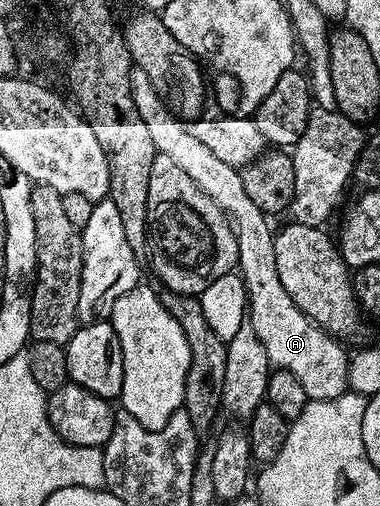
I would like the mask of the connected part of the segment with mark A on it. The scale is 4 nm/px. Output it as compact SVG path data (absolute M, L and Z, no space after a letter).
M136 67L130 70L130 86L132 99L136 103L136 111L140 111L140 119L148 127L155 153L168 155L184 175L188 175L222 209L228 219L232 231L236 235L238 248L237 272L242 274L242 282L248 298L248 323L260 339L271 366L274 369L292 371L296 379L300 379L300 387L304 387L307 398L312 401L336 399L347 392L349 360L348 353L342 350L343 342L335 339L326 330L311 321L296 303L292 303L292 295L284 291L284 283L280 283L280 275L276 271L276 251L274 250L275 230L270 229L267 214L252 203L252 199L244 191L241 172L228 163L222 162L179 118L167 109L160 99L156 87L152 87L152 79L144 75Z

